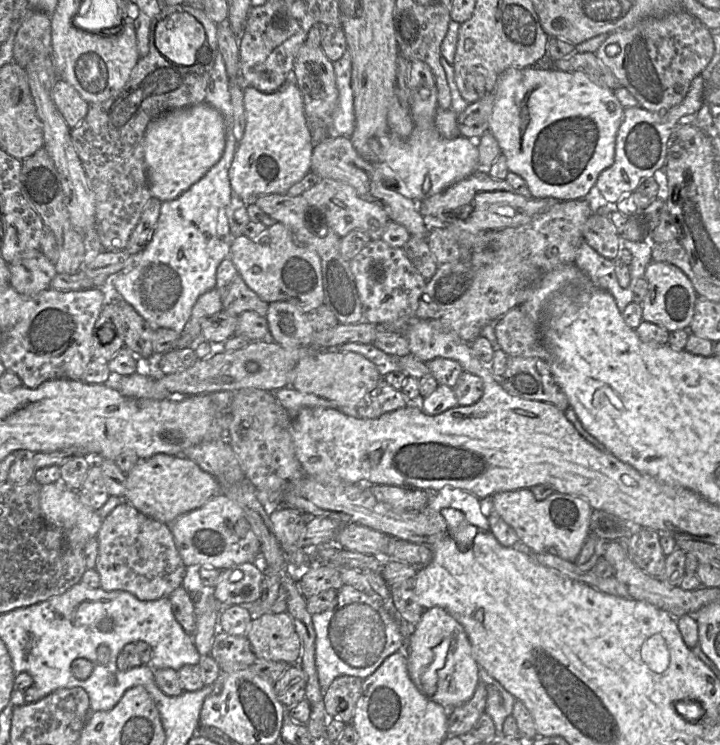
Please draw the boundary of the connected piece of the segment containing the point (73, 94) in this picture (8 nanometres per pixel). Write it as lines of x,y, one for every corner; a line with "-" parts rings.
58,78
53,86
53,99
71,129
79,125
88,113
90,104
62,78

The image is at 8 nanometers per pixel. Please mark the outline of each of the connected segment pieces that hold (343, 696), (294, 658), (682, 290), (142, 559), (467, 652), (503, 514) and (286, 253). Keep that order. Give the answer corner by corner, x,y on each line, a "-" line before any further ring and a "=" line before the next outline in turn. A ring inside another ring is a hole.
339,676
324,693
323,701
328,718
351,724
356,703
361,695
363,680
355,676
=
287,612
266,613
252,619
247,633
257,660
284,661
297,665
302,642
=
651,261
645,270
648,291
640,304
642,320
656,324
668,332
687,329
694,315
697,293
688,276
677,266
=
128,502
107,515
97,534
98,556
95,569
105,591
127,591
143,601
168,597
181,586
186,573
169,526
150,518
=
435,606
425,609
407,644
401,649
407,657
410,678
418,690
446,709
469,701
480,682
479,665
475,660
463,626
445,609
-
439,679
448,680
446,691
437,688
=
529,488
499,492
492,496
495,511
516,532
519,545
530,553
550,553
560,558
575,562
583,544
590,533
590,518
593,508
583,498
554,492
544,500
537,500
=
276,222
267,227
267,237
255,242
242,234
232,237
230,255
246,285
263,301
286,301
308,314
324,304
321,259
312,248
299,244
292,231

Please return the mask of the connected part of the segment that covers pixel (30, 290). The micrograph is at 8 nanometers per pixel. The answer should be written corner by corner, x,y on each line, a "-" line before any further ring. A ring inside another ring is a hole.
41,250
27,251
18,260
9,263
10,286
18,293
34,296
50,287
51,281
57,274
55,264
52,263

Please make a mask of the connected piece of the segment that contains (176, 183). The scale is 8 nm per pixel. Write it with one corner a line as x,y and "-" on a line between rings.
203,102
167,111
147,125
144,139
144,164
152,197
161,202
173,200
202,178
221,158
226,143
223,115

